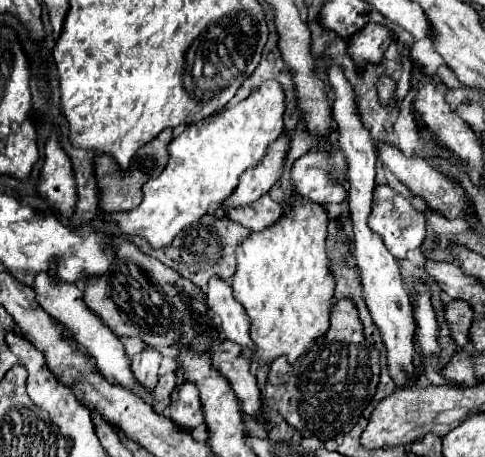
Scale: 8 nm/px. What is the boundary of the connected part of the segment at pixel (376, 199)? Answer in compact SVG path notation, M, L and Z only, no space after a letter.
M377 185L373 191L373 207L371 207L371 215L369 215L369 227L373 233L377 233L383 239L389 253L395 255L397 259L405 259L405 253L409 249L421 247L421 243L427 235L425 233L425 215L419 213L409 203L409 199L401 197L389 185Z

